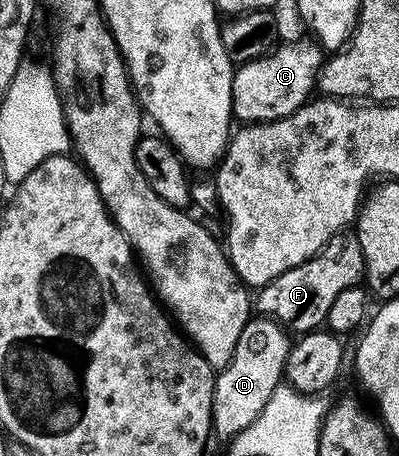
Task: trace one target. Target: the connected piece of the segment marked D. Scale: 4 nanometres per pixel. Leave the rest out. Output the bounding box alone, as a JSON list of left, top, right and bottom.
[213,315,292,415]

